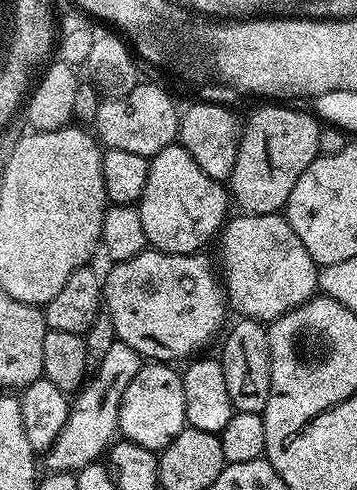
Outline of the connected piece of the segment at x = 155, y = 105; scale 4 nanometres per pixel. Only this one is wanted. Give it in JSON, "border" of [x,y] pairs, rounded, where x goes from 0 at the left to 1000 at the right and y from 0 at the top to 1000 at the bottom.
{"border":[[[389,169],[353,198],[294,202],[280,210],[269,278],[294,304],[378,308],[378,316],[426,324],[445,308],[457,308],[457,300],[487,294],[499,278],[501,222],[485,216],[482,202],[440,173]]]}

